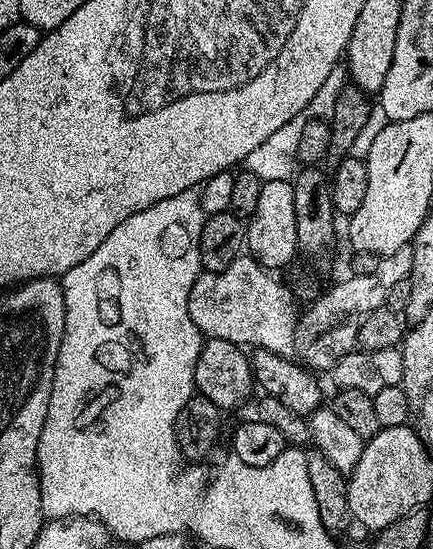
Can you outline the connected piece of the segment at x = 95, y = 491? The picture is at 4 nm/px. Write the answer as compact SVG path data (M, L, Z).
M196 189L182 191L182 195L174 195L170 199L162 199L162 203L154 203L154 207L146 207L146 211L138 211L138 215L130 215L126 223L118 223L120 237L112 237L112 301L80 301L80 309L72 309L72 341L60 341L58 347L59 361L56 363L52 390L50 391L50 403L46 411L46 423L42 427L42 435L38 439L38 451L36 452L36 468L40 475L40 498L42 499L42 511L45 518L59 519L62 517L90 517L93 516L100 521L108 530L114 533L152 533L152 477L160 477L160 493L168 493L168 469L181 469L182 458L180 448L176 442L176 420L181 405L185 405L194 396L195 385L195 364L198 363L199 353L204 347L205 338L194 327L188 310L188 296L190 287L194 287L196 278L200 276L200 236L206 216L203 211L200 195Z

